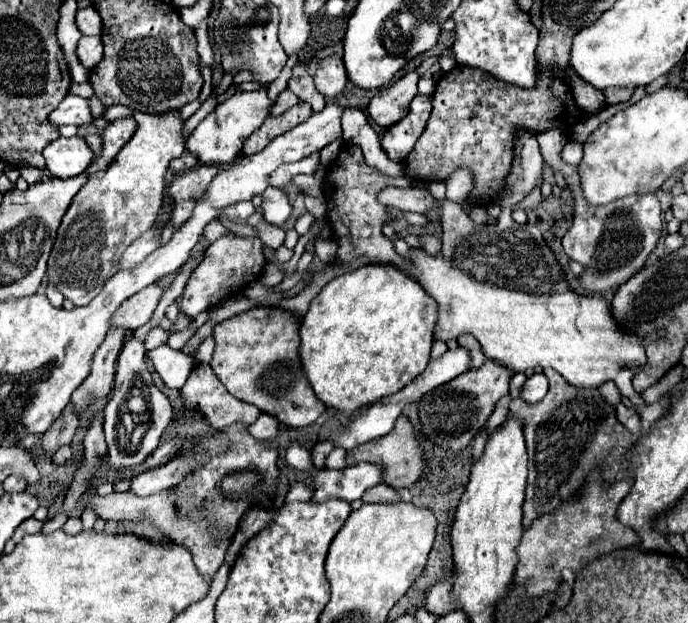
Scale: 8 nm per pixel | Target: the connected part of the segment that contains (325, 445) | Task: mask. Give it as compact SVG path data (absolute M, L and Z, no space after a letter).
M321 441L321 443L317 443L317 445L313 447L311 457L313 457L313 463L315 463L317 469L323 469L325 457L331 453L331 449L333 449L333 445L329 445L329 441Z

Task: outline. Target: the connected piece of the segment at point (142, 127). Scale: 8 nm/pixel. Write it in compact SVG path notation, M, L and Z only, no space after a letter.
M169 109L161 115L133 111L137 131L117 153L113 163L91 175L81 193L73 197L73 205L67 209L57 241L49 257L49 281L75 305L87 305L93 301L105 281L119 271L125 249L145 229L153 227L157 213L163 205L165 173L169 161L181 157L185 151L185 119L179 109Z

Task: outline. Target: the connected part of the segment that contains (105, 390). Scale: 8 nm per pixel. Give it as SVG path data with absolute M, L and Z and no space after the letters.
M109 329L105 341L101 343L101 347L97 349L95 357L93 357L93 367L89 377L85 379L85 385L81 385L81 389L77 389L77 393L73 393L73 401L71 407L79 413L85 407L93 405L99 397L109 395L111 387L113 387L113 377L115 377L115 363L119 357L119 351L125 343L127 331L125 329Z

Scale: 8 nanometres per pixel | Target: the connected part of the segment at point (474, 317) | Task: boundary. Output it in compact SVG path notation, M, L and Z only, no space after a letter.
M519 133L513 169L499 199L503 211L497 221L473 225L459 203L449 199L439 203L443 227L441 253L433 257L423 249L413 249L411 255L407 255L413 261L413 279L417 279L439 305L435 337L449 341L467 331L477 337L489 359L515 373L529 367L551 367L577 387L599 387L605 381L615 381L621 395L635 407L647 405L641 395L635 395L631 385L633 375L645 361L641 335L621 329L603 295L583 297L571 291L541 231L511 219L511 207L539 185L541 173L543 157L537 139L531 133Z

